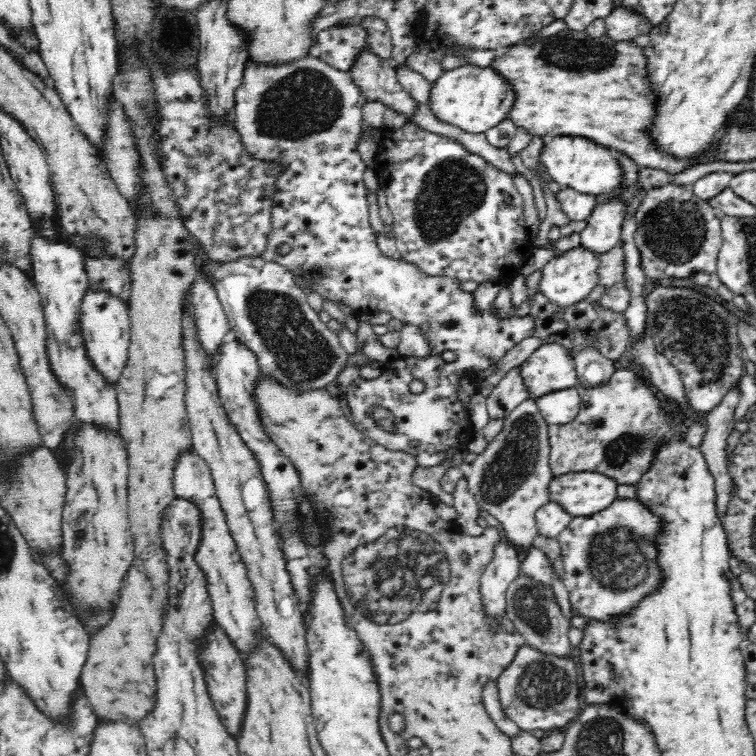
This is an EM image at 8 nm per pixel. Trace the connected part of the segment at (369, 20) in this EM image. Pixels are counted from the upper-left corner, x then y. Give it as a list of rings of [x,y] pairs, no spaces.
[[[376,16],[357,17],[353,20],[368,29],[369,51],[373,52],[382,63],[389,64],[394,43],[392,43],[392,33],[390,33],[385,22]]]

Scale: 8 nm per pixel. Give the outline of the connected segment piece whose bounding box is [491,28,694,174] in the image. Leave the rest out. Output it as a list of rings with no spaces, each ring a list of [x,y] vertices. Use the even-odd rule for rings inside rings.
[[[562,30],[550,36],[540,37],[534,42],[522,42],[499,51],[491,65],[492,71],[499,74],[513,91],[512,108],[509,119],[528,134],[544,139],[560,136],[579,136],[592,138],[602,146],[612,146],[634,156],[634,161],[644,167],[664,169],[672,174],[682,172],[694,164],[676,162],[664,158],[648,146],[642,128],[648,126],[652,118],[653,97],[648,98],[649,84],[645,78],[646,58],[636,41],[614,42],[606,35],[590,38],[585,31]]]

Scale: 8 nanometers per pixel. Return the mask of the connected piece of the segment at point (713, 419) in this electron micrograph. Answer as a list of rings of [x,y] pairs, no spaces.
[[[738,388],[729,390],[726,396],[722,398],[722,402],[716,408],[712,408],[710,412],[703,415],[707,421],[707,431],[703,437],[701,450],[704,457],[707,459],[708,467],[714,480],[716,480],[716,516],[723,519],[722,516],[726,514],[726,506],[728,500],[734,496],[734,484],[732,484],[732,477],[728,474],[727,458],[728,444],[730,436],[736,431],[737,420],[735,420],[735,413],[741,398],[741,393]]]

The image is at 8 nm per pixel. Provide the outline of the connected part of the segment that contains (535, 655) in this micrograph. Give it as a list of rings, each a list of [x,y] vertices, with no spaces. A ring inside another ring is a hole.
[[[522,646],[515,660],[496,680],[497,696],[503,711],[521,730],[564,729],[580,714],[580,674],[572,658],[544,656],[531,646]]]

